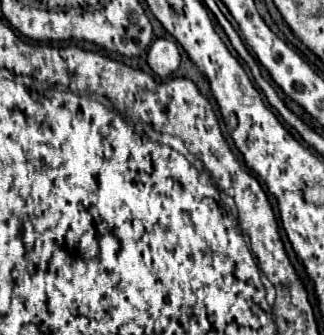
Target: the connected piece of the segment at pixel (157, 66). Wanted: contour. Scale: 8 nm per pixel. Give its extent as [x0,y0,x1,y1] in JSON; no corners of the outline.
[148,38,180,78]

